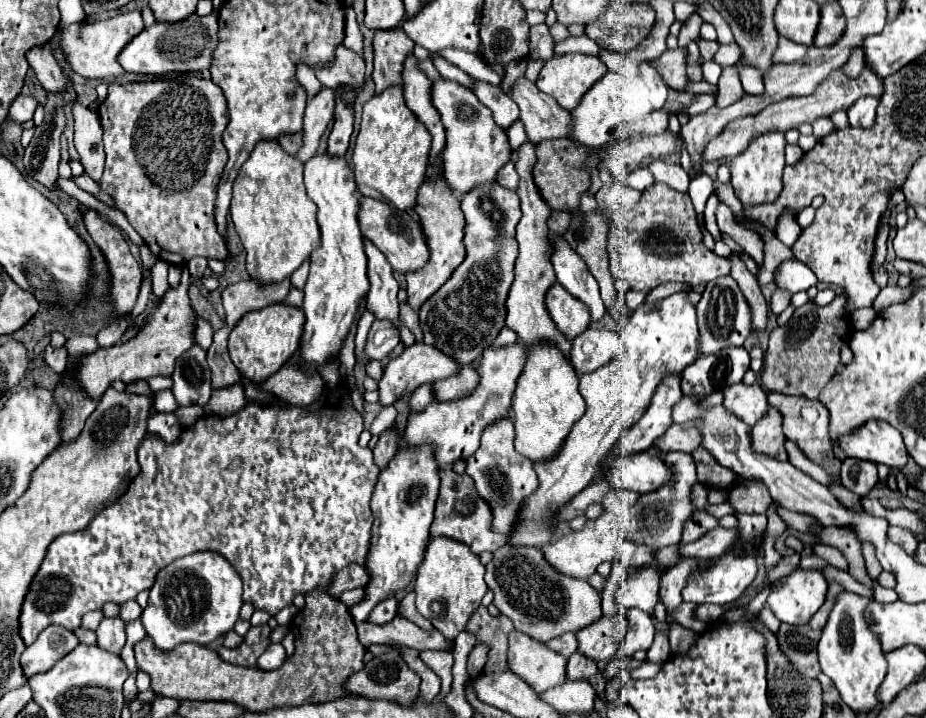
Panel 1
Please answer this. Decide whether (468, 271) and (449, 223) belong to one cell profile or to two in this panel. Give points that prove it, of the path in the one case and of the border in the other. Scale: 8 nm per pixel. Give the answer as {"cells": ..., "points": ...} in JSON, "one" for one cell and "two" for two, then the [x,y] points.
{"cells":"two","points":[[444,284],[447,283],[447,280],[450,280],[450,277],[464,262],[467,255],[463,242],[466,222],[460,198]]}

